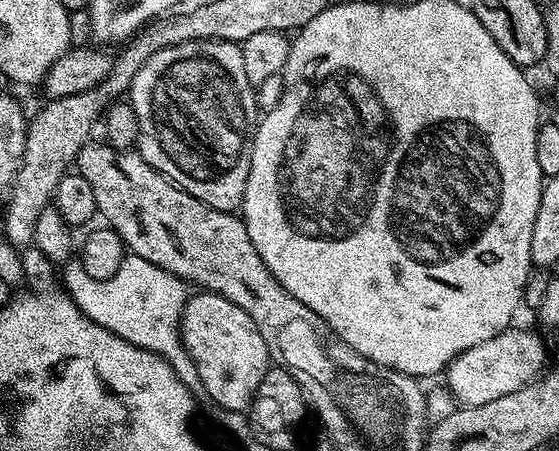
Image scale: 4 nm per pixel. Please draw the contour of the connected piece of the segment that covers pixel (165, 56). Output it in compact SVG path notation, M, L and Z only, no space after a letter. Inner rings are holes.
M213 39L193 40L190 43L164 48L151 56L150 60L139 69L139 73L135 75L134 81L129 87L127 99L133 104L135 117L139 117L139 137L136 150L147 161L147 165L151 165L156 171L163 173L176 187L181 187L187 193L191 193L191 197L203 201L209 207L233 213L244 204L251 153L253 152L253 133L259 122L259 112L257 92L247 81L247 72L243 69L243 53L237 43Z

